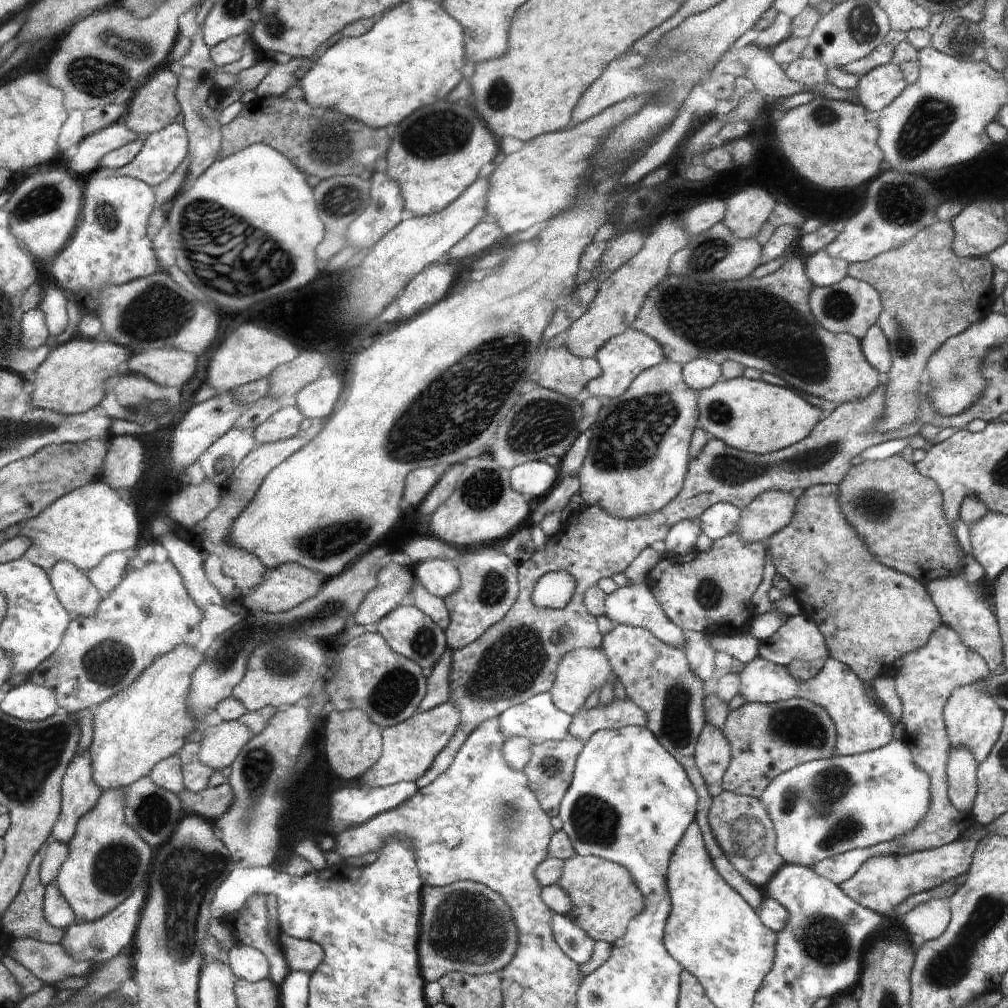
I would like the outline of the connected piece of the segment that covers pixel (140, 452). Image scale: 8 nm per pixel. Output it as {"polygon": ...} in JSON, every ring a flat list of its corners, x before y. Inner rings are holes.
{"polygon":[[112,436,110,441,109,456,105,461,102,469,102,476,99,480,107,483,116,490,122,490,122,488,132,491,134,486,142,480,144,476,144,460,146,460,146,450,144,450,144,444,134,436]]}

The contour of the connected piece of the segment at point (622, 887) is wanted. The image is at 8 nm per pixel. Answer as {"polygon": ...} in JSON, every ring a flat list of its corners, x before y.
{"polygon":[[576,854,564,862,561,874,557,886,572,897,574,904,572,914,566,917,594,942,617,943,625,936,631,920,645,908,645,897,642,897,632,874,621,865,600,857]]}

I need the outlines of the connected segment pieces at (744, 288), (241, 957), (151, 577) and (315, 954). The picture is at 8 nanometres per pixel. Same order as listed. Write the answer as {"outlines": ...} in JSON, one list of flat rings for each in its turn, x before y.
{"outlines":[[[788,258,774,272,768,274,764,278,752,279,749,276,746,279,738,281,729,281,714,284,708,284,706,280,703,283,697,281,696,278,688,276,666,276,665,280,662,280,658,287,650,292,648,299,644,303,644,307,641,309,640,315,637,317,636,322,632,325,636,331,644,332,647,336,653,337,654,340,660,342,664,347,665,360,672,361,680,364,681,366,690,363,695,359,707,359,714,362,716,365,722,365,727,361,738,362,744,368,754,368,764,373,771,373,772,375,780,377,785,381,785,384,791,387,791,389,803,390,809,394,820,397,822,399,834,402,838,405,855,400,864,399,869,395,872,395,874,391,883,384,883,376,873,368,872,365,866,361,864,354,861,352,861,342,856,337,847,333,832,333,828,329,818,322,816,316,812,312,812,306,809,304,809,300,812,298,813,282,809,280,808,274,805,272,805,264,800,258]],[[236,944,229,954,230,966,239,979,256,983,268,978,268,958,256,948]],[[170,559,163,564,148,563,142,570,131,569,118,589,104,598,97,617,74,617,63,646,29,675,28,682,52,689,62,711,82,713,99,708,131,688,163,655,171,654,183,645,196,649,202,638,202,610,188,590,180,590,176,598,176,582,184,582,184,578]],[[284,932,278,935,279,944,285,949,286,964,294,971,303,971,310,976,322,964,322,948,313,941,294,939]]]}

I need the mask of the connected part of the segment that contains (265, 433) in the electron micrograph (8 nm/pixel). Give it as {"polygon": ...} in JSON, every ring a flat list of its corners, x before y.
{"polygon":[[288,405,272,414,254,431,253,436,259,445,292,439,298,434,302,413,294,405]]}

